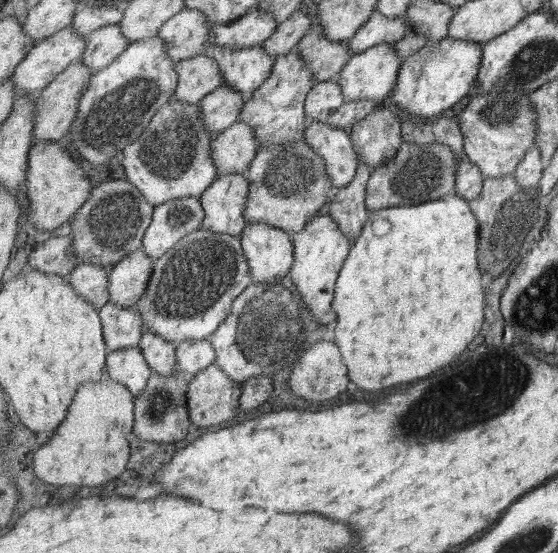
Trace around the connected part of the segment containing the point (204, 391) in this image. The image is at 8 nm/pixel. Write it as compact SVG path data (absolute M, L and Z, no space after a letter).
M216 363L190 378L188 387L190 420L202 428L218 426L240 415L243 384L233 380Z

